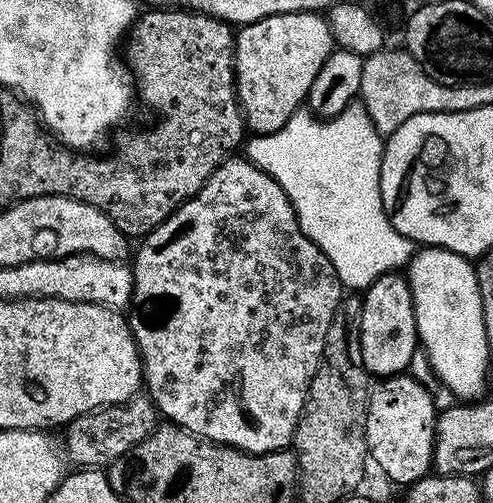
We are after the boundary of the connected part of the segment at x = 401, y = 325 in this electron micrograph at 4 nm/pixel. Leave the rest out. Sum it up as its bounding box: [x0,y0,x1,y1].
[361,271,418,379]

